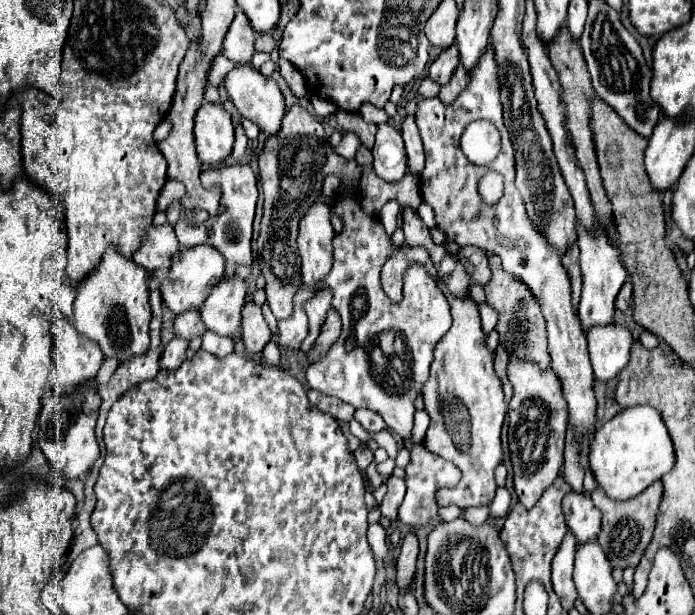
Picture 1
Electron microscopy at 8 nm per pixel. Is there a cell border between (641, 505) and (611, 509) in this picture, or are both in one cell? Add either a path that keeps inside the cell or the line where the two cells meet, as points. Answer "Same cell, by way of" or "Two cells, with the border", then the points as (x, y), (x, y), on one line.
Same cell, by way of (626, 508)

